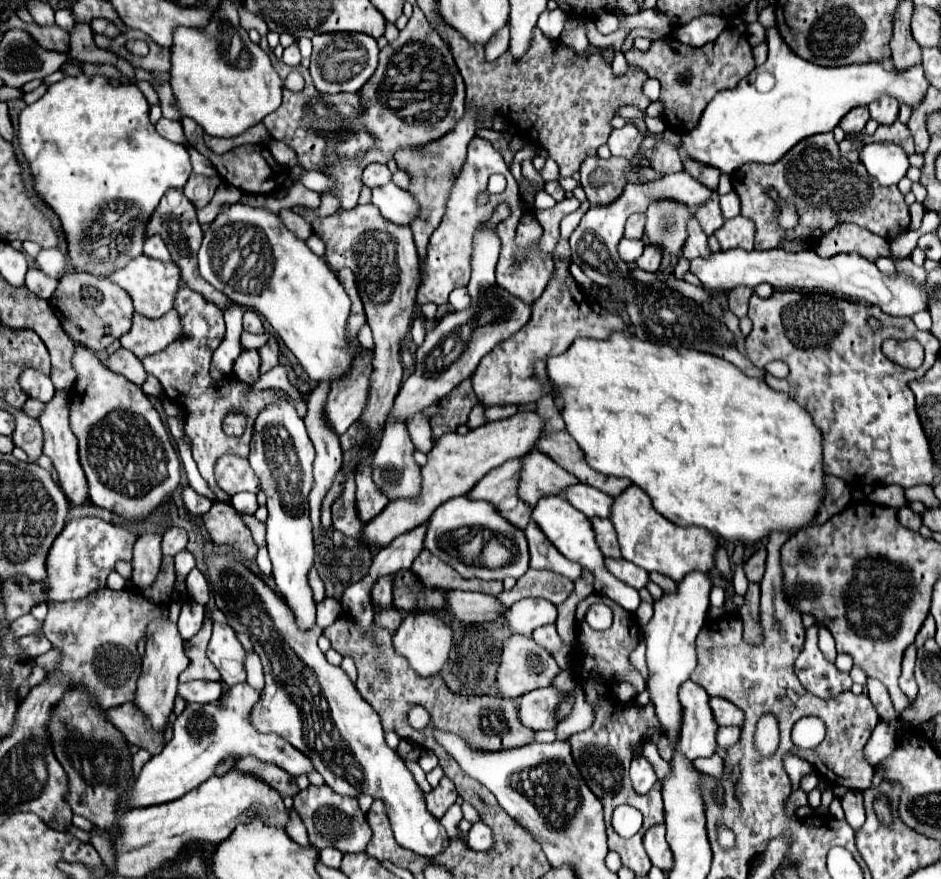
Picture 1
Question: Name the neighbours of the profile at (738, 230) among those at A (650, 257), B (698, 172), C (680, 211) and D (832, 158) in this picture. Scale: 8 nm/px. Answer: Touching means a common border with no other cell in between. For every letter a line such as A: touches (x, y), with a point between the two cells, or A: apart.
A: apart
B: apart
C: apart
D: touches (754, 229)

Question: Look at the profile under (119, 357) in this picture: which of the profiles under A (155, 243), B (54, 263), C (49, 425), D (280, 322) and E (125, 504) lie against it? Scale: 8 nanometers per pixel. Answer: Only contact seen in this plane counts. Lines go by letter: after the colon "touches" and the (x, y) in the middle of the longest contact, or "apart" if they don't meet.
A: apart
B: apart
C: apart
D: apart
E: touches (122, 375)

